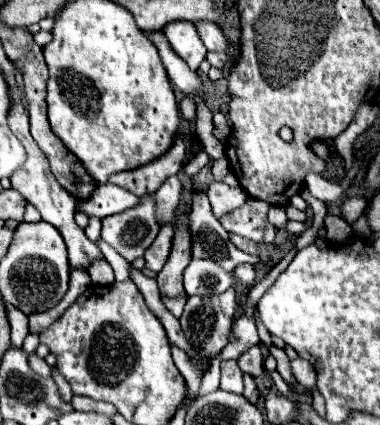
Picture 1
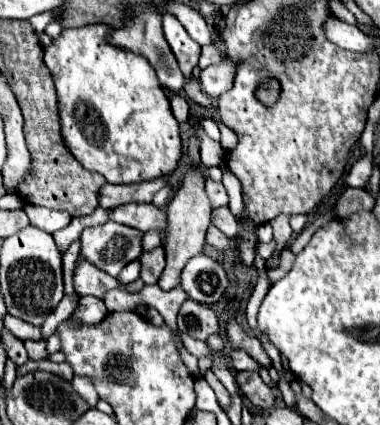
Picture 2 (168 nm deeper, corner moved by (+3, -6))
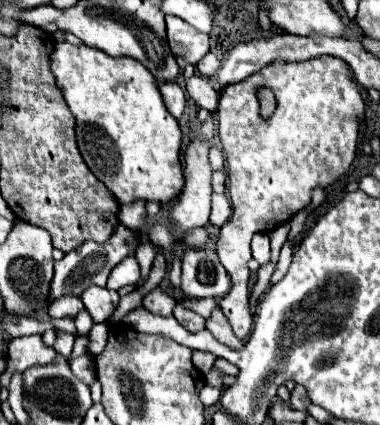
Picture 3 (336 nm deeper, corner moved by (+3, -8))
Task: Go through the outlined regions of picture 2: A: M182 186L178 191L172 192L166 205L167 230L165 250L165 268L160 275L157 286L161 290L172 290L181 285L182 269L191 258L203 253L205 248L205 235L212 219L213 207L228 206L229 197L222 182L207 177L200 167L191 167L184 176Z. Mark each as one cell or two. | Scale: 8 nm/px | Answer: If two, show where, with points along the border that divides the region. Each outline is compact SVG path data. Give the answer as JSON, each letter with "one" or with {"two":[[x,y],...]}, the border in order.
{"A":{"two":[[207,177],[204,183],[204,190],[209,202],[213,206]]}}

